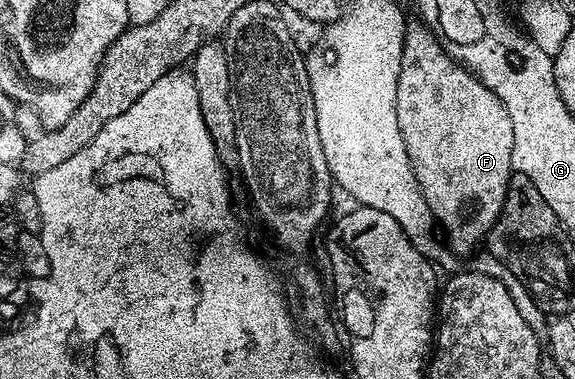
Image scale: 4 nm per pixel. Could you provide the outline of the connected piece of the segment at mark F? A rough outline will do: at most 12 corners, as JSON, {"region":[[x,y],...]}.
{"region":[[426,23],[397,56],[397,126],[466,258],[513,175],[501,98]]}

